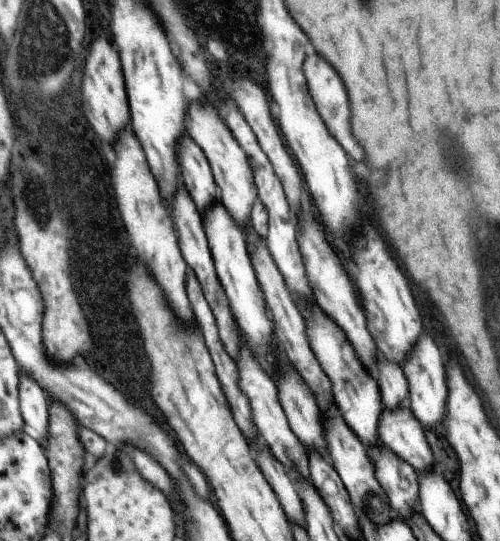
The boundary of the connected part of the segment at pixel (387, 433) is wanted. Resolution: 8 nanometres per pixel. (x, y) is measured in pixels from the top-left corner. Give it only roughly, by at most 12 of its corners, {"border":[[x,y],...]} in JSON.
{"border":[[410,407],[385,408],[381,445],[418,475],[431,463],[420,420]]}

